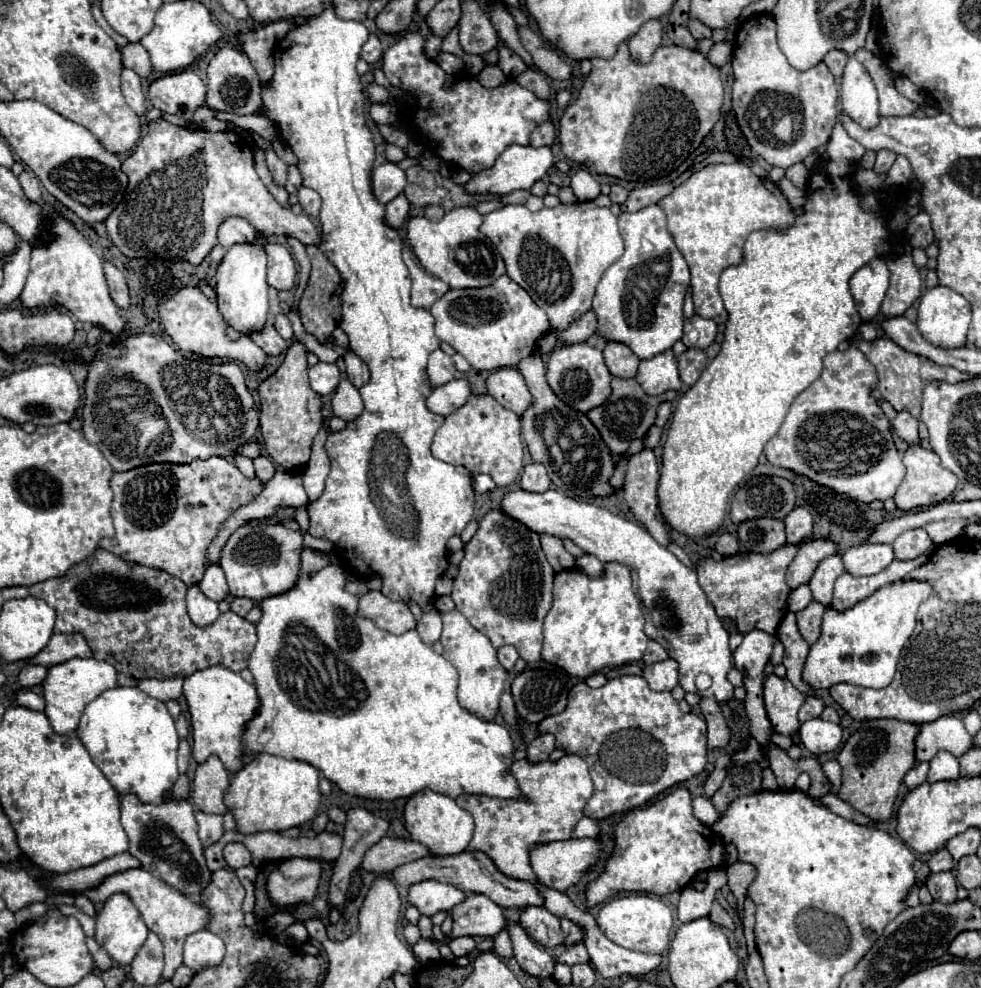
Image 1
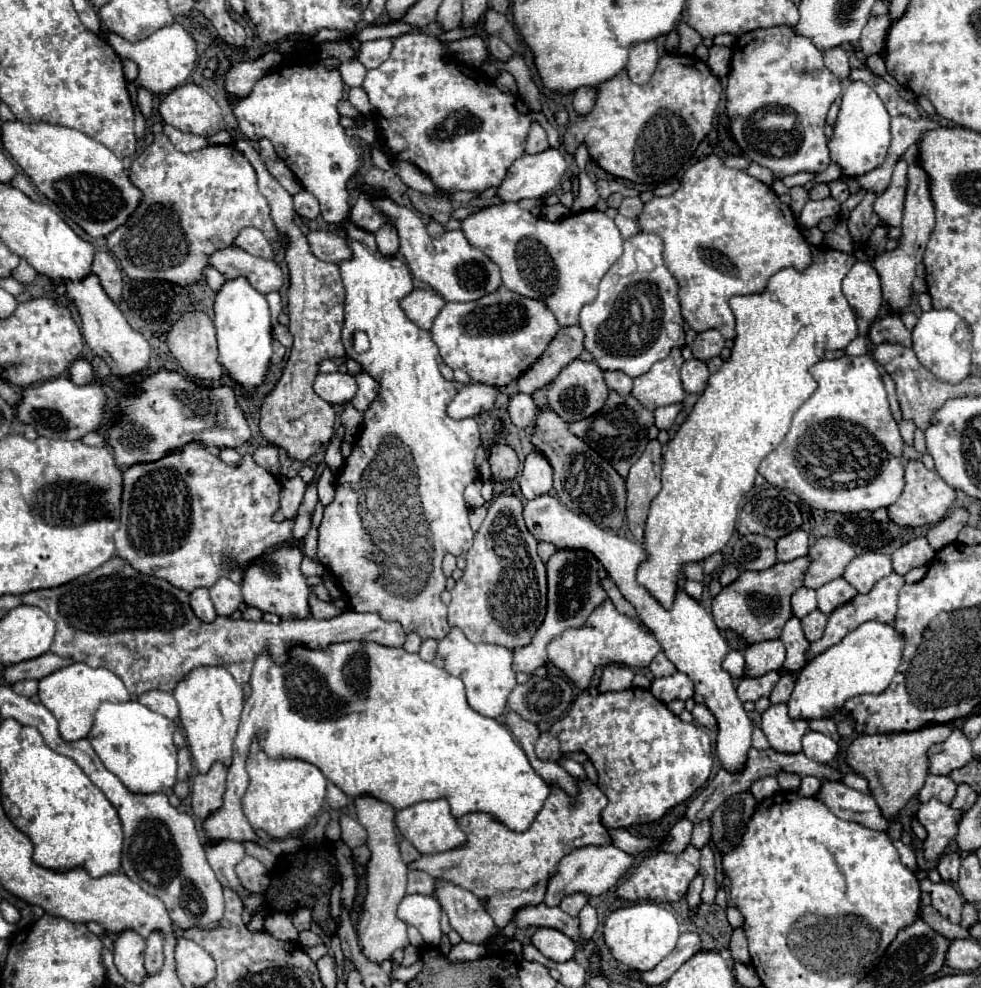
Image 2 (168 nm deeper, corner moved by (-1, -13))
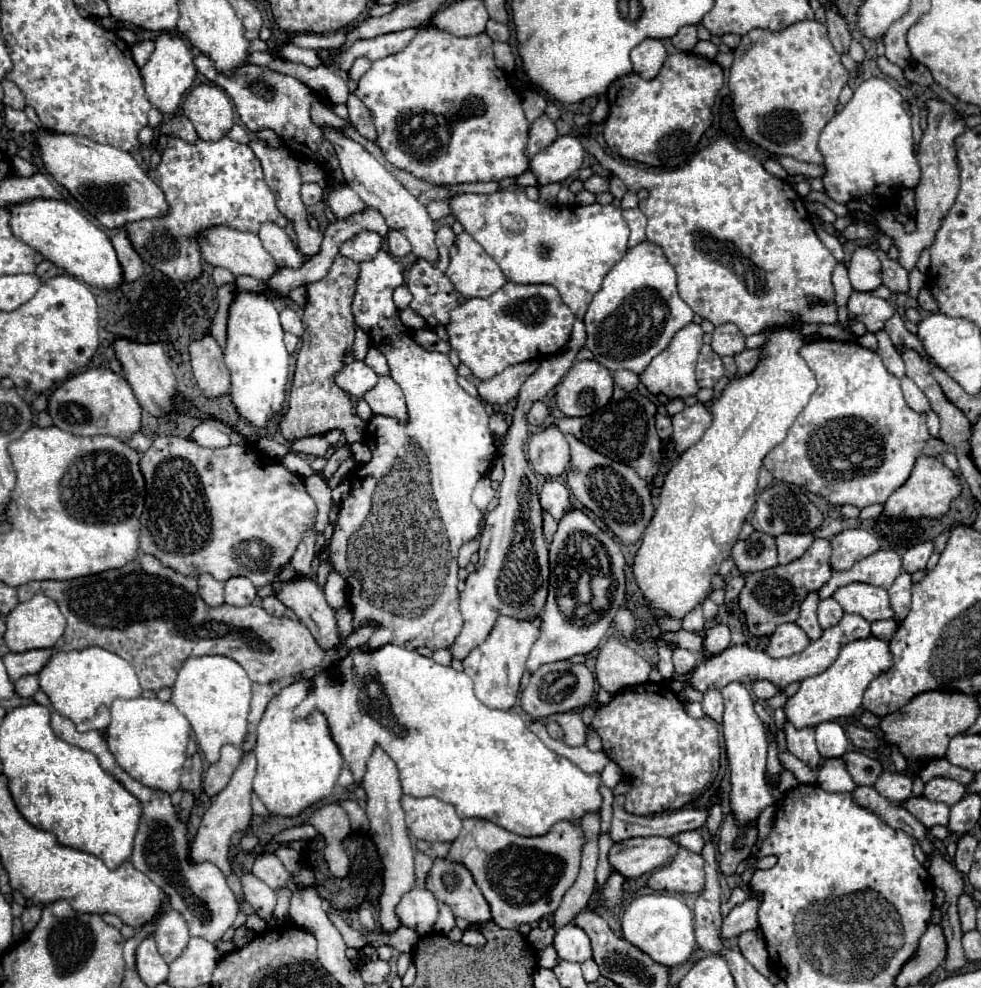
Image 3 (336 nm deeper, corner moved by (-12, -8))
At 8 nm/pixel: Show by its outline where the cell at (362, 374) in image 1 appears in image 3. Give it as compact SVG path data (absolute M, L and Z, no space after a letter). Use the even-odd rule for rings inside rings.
M380 377L378 385L364 395L364 401L370 405L374 415L386 415L398 419L400 423L408 421L404 395L392 377Z

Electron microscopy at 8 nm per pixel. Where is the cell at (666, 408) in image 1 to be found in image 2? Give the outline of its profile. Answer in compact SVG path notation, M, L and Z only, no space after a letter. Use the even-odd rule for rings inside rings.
M682 403L657 408L654 411L655 426L659 430L668 430L682 408Z

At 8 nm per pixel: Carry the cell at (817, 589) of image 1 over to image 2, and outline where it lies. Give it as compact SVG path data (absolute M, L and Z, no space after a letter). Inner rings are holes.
M835 578L833 582L817 588L817 608L823 614L831 614L837 606L849 602L855 594L857 590L845 578Z

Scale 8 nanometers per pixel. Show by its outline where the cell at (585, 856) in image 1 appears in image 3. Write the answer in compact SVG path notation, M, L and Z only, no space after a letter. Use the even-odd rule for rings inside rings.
M636 837L622 843L614 843L608 859L610 865L626 879L636 879L666 865L680 845L670 837Z

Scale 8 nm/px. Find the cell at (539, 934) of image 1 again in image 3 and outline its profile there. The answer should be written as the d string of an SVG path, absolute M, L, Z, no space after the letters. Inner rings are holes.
M568 923L556 931L554 949L560 959L572 961L572 963L584 963L592 957L590 939L586 931L574 923Z

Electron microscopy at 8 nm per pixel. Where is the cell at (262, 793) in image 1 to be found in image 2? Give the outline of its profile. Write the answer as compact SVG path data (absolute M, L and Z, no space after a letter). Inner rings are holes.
M253 740L247 758L249 788L243 796L243 814L253 830L265 830L271 838L287 838L305 828L321 810L325 800L325 776L303 760L271 760Z

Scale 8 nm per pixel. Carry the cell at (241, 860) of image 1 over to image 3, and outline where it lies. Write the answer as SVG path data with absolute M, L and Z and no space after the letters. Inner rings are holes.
M262 855L254 861L252 873L272 889L282 889L288 881L288 871L276 855Z

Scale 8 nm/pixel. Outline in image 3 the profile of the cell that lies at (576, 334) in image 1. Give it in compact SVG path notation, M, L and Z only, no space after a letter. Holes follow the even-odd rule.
M580 319L574 321L572 341L566 349L556 353L554 357L548 357L540 363L538 371L526 379L526 383L520 387L516 409L512 411L512 423L502 435L498 455L504 461L504 479L500 483L500 503L498 507L486 515L486 529L480 541L480 561L476 563L476 571L468 575L466 589L460 593L460 611L464 615L464 629L456 637L454 645L450 647L450 653L454 659L462 661L476 645L480 645L490 629L494 627L496 615L512 615L518 619L536 617L542 613L548 593L548 547L542 535L542 513L540 513L540 501L538 501L538 489L536 489L536 473L530 469L524 443L528 439L528 423L526 415L532 403L540 401L550 393L558 381L566 375L570 369L576 353L586 343L586 331L584 323Z

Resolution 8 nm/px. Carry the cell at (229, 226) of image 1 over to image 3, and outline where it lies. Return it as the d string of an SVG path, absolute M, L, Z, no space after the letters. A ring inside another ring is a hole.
M264 223L258 233L264 249L274 257L278 267L290 267L290 269L300 269L306 263L304 253L292 243L290 235L280 229L278 225Z

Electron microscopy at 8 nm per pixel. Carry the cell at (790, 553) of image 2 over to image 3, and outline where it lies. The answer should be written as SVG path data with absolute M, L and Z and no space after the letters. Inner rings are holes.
M784 533L784 535L776 537L776 543L778 543L778 565L788 565L790 561L802 557L804 551L812 545L812 541L814 541L812 535Z

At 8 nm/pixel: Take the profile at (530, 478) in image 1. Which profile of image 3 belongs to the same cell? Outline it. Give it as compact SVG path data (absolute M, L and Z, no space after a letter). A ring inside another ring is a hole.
M550 425L528 441L528 459L536 473L544 477L560 477L570 463L570 449L564 433Z

